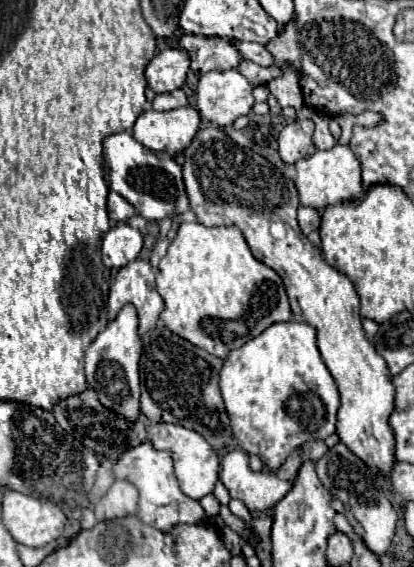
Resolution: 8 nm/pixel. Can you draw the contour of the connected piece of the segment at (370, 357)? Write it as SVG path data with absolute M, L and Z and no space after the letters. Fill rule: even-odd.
M210 126L202 128L192 144L184 150L184 184L190 200L190 208L196 214L198 222L204 226L236 226L242 230L252 254L256 260L264 262L272 270L280 274L284 280L290 306L292 306L292 318L298 322L308 322L318 332L318 350L322 354L324 364L328 366L330 374L336 380L336 386L340 390L342 406L338 410L338 422L336 432L340 440L370 468L378 470L384 476L390 476L390 470L396 464L394 458L394 432L390 430L390 414L394 410L394 384L390 370L386 370L386 360L374 350L372 342L366 340L362 330L362 318L360 318L360 298L348 280L348 276L340 274L332 266L328 266L322 258L320 248L312 246L310 240L300 232L296 210L298 210L298 192L290 178L282 174L276 166L272 166L266 158L260 154L244 154L240 146L236 146L222 128Z

